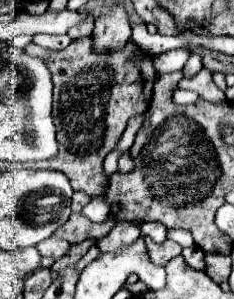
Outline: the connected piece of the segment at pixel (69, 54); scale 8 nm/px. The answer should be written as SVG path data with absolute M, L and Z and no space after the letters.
M93 36L73 40L65 50L53 52L38 45L25 48L29 56L45 60L53 78L53 120L57 126L59 154L51 160L33 162L27 168L47 168L63 172L75 192L99 196L107 176L103 174L103 158L115 148L117 140L127 128L129 118L147 112L153 98L153 86L157 72L153 68L153 56L139 50L129 40L123 48L113 52L97 52L93 48Z

